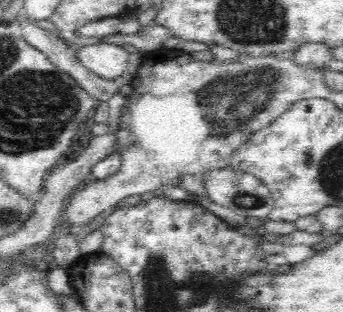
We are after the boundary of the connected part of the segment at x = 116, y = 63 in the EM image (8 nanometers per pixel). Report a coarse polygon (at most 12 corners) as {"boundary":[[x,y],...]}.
{"boundary":[[111,42],[75,49],[78,61],[104,79],[121,76],[129,53]]}

